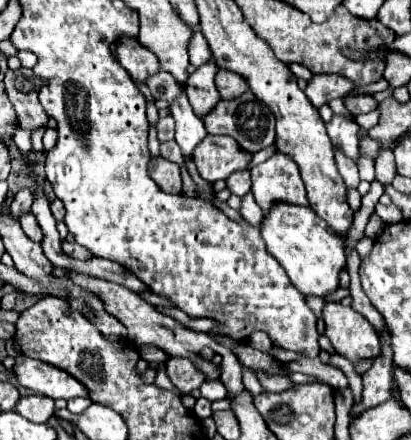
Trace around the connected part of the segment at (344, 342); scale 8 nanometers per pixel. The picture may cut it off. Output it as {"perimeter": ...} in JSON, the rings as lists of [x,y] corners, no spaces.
{"perimeter":[[[327,302],[323,310],[323,320],[325,336],[331,340],[337,354],[345,356],[349,362],[357,364],[361,360],[377,358],[381,354],[381,344],[375,328],[351,306]]]}

